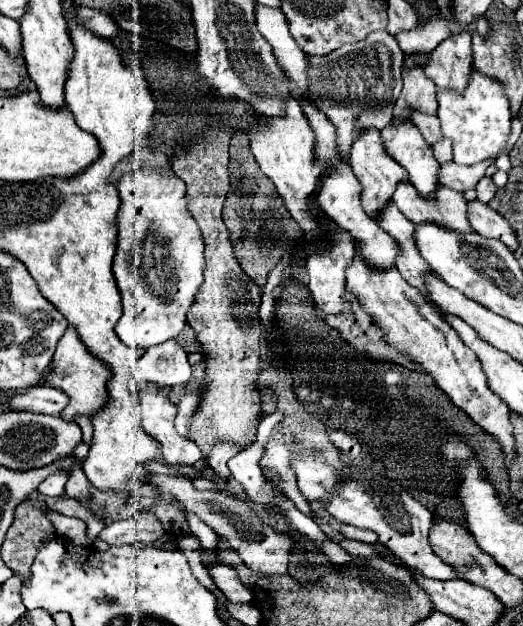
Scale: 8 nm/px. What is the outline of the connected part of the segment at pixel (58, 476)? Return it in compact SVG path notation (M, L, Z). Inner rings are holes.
M58 471L58 473L50 475L46 481L42 481L38 491L42 495L48 495L48 497L60 497L60 495L64 495L66 481L68 481L68 475L64 471Z

